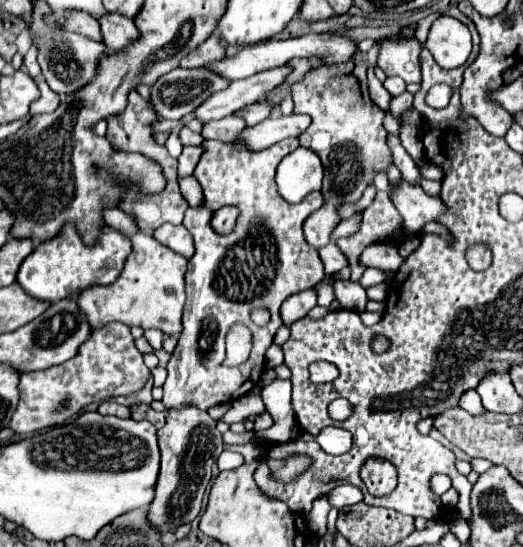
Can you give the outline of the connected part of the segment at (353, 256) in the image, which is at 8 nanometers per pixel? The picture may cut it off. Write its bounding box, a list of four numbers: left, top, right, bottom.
[335,192,403,282]

